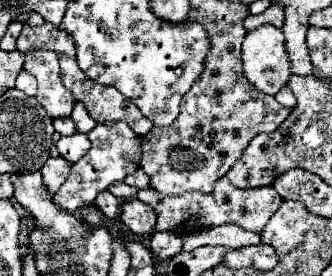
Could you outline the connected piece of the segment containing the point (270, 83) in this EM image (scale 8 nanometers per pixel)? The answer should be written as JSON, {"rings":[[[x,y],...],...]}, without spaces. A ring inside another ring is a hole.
{"rings":[[[261,25],[261,29],[247,33],[243,61],[249,83],[267,95],[275,95],[291,77],[283,31],[273,25]]]}

